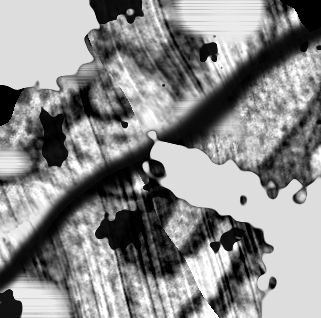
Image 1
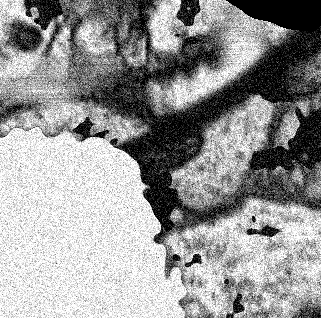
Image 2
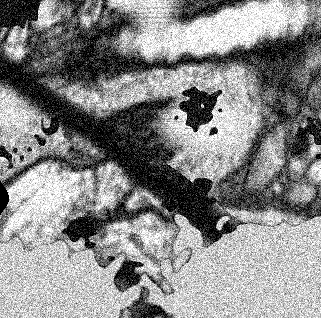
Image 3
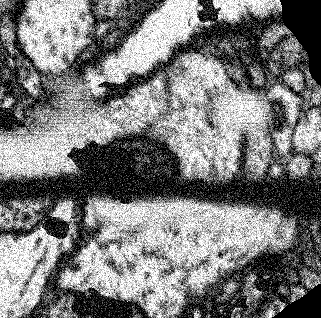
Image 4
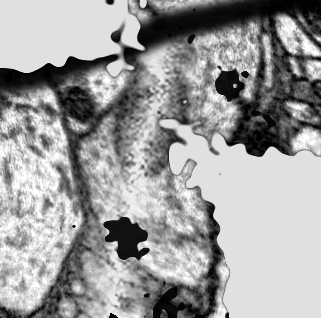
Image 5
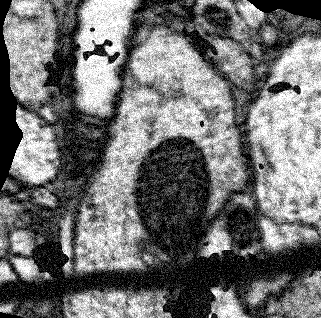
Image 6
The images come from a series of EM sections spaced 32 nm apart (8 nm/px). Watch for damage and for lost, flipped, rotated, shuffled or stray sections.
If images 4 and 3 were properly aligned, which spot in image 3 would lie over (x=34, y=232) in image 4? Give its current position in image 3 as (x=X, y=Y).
(x=76, y=174)

